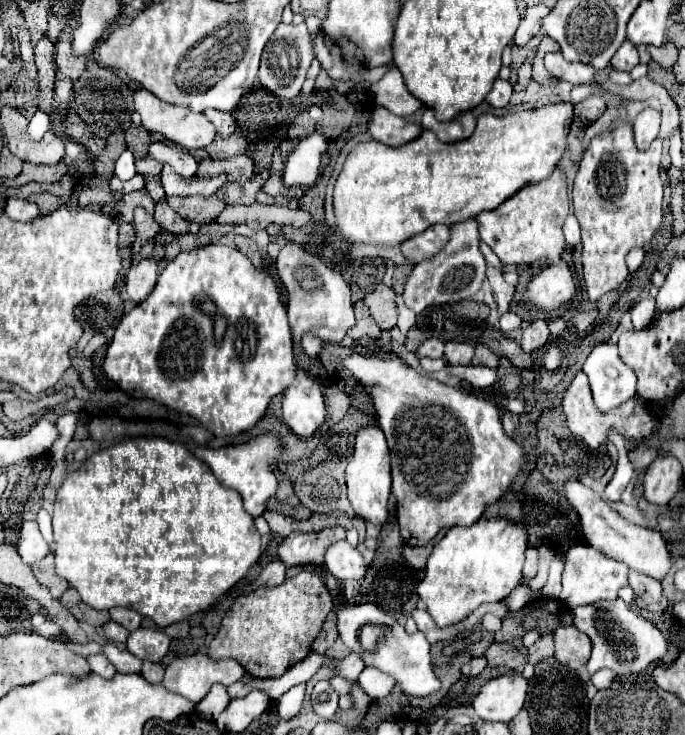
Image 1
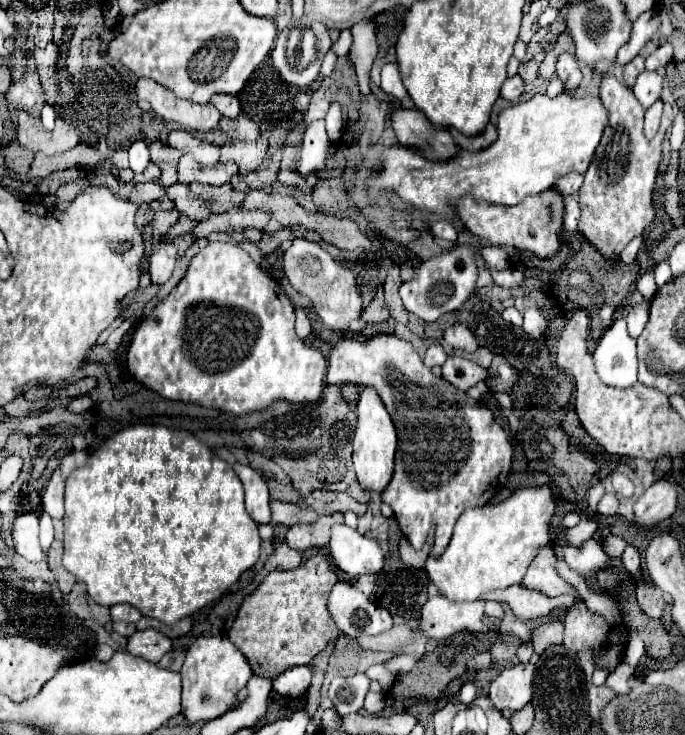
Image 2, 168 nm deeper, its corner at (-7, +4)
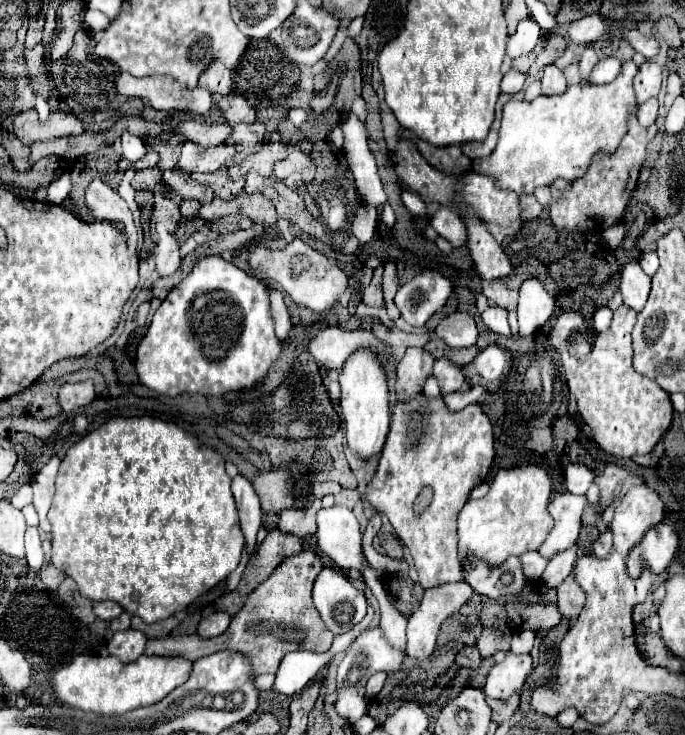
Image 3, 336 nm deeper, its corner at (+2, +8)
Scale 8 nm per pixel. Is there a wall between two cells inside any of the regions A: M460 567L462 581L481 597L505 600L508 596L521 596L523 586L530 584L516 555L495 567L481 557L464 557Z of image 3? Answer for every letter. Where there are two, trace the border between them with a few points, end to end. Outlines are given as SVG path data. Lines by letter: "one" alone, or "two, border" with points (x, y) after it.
A: one

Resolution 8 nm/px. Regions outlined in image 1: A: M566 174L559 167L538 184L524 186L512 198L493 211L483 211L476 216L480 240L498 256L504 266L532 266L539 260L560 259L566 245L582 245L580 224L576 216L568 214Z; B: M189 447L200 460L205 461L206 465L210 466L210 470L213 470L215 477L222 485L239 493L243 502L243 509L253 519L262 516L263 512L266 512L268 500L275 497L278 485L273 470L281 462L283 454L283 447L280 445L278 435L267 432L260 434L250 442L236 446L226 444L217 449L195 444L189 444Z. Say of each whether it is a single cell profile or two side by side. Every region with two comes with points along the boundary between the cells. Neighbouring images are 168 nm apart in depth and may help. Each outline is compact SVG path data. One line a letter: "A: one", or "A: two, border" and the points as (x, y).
A: two, border (567, 216), (561, 226), (566, 244)
B: one

